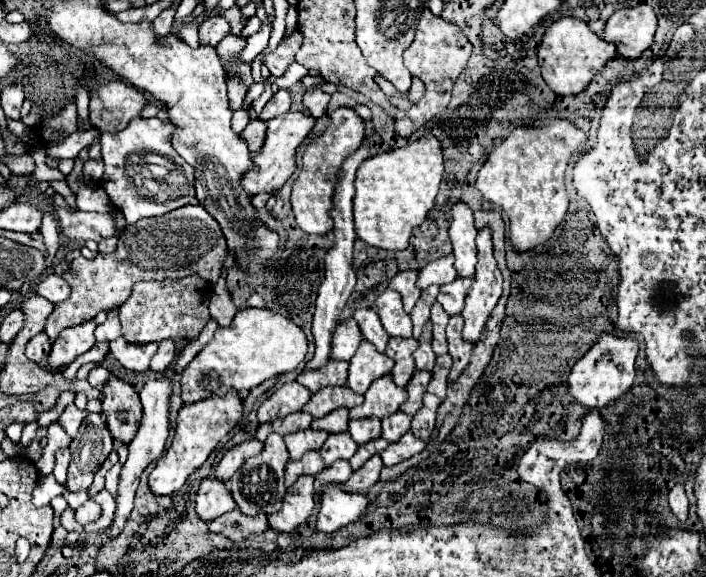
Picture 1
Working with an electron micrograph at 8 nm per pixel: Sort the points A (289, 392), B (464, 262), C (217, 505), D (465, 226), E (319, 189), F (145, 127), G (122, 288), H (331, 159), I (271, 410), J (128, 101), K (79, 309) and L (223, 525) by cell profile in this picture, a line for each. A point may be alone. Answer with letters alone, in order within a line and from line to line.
A I
B D
C
E H
F
G K
J
L

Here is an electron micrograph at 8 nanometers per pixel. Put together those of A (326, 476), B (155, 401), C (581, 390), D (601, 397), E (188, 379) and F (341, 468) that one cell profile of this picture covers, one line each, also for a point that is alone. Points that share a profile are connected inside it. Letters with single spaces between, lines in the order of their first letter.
A F
B
C D
E

